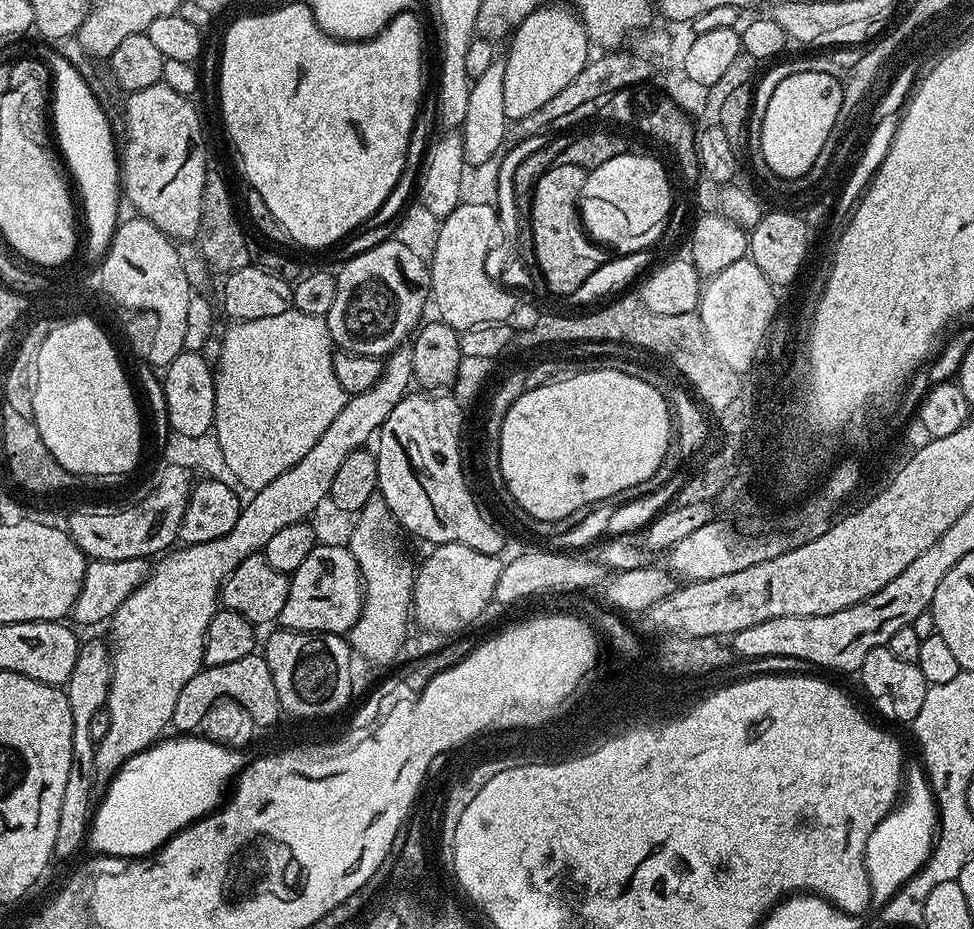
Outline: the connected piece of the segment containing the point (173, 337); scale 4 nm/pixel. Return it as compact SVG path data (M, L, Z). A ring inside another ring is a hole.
M139 218L126 219L117 227L113 234L112 244L105 253L100 265L100 280L104 283L104 292L107 299L116 296L117 300L122 300L125 304L139 305L142 308L155 309L159 317L159 332L156 333L155 345L152 348L152 365L156 370L163 370L168 367L178 354L184 351L186 342L186 313L190 307L190 298L194 294L194 289L188 283L186 270L180 261L180 254L177 245L164 233L158 230L150 221Z

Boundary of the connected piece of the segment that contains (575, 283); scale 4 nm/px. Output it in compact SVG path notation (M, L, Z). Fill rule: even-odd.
M554 166L538 178L536 188L532 192L532 247L536 255L536 264L542 270L542 278L546 282L551 295L571 297L586 278L593 274L606 260L599 243L590 239L586 231L578 205L582 200L584 183L588 172L578 166Z

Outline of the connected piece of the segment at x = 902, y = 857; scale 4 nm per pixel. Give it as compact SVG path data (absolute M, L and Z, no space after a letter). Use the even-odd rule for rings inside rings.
M914 756L905 761L901 797L867 839L864 865L870 882L873 907L883 908L909 878L928 861L939 831L939 808L929 786L923 761Z

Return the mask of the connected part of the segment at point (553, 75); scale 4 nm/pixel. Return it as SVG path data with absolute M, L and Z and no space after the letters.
M545 3L543 8L535 8L511 33L512 45L508 56L503 57L506 82L502 82L502 99L509 121L523 122L531 118L554 94L562 94L562 89L574 82L588 65L588 31L579 15L569 8L564 4Z

